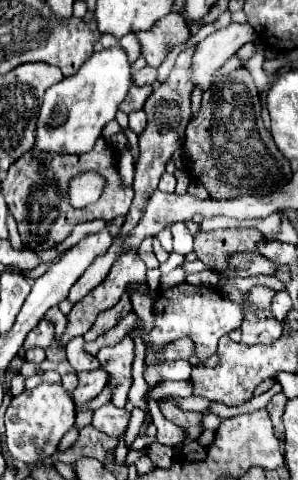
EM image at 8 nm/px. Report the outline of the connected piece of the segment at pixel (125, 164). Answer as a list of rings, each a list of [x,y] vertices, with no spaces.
[[[123,150],[119,159],[119,172],[125,187],[132,186],[134,180],[134,160],[130,150]]]

